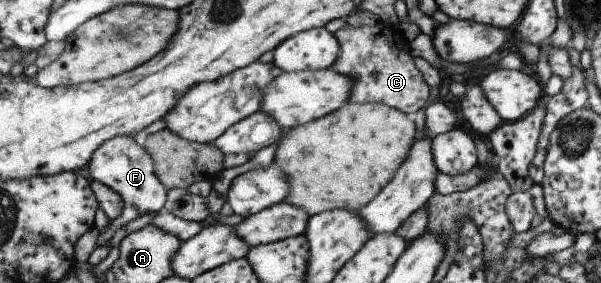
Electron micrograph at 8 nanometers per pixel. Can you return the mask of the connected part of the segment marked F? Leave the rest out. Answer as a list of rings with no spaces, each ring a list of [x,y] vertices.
[[[117,136],[105,142],[93,154],[92,161],[87,165],[85,173],[91,180],[97,180],[114,189],[125,203],[123,213],[117,219],[109,220],[109,226],[101,232],[97,245],[107,244],[118,229],[141,217],[143,214],[159,214],[165,210],[168,202],[168,190],[156,174],[156,161],[146,151],[144,145],[139,145],[133,136]]]

